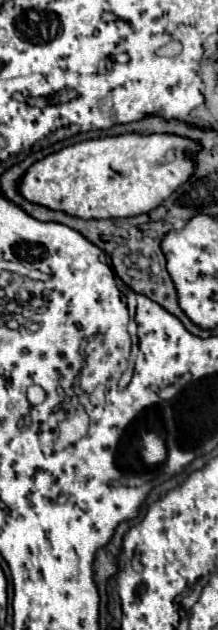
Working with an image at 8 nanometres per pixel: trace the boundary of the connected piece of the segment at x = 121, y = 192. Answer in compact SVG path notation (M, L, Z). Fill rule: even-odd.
M120 135L120 137L80 141L32 163L26 169L26 173L18 179L16 187L18 193L30 203L42 205L52 211L62 211L72 217L80 219L136 217L156 209L192 175L194 165L188 159L188 153L194 149L196 149L194 143L174 135Z

